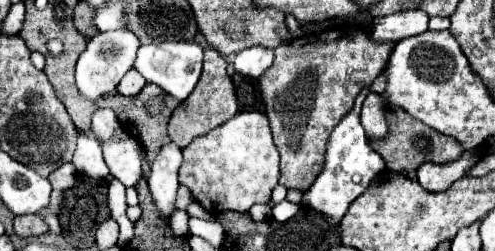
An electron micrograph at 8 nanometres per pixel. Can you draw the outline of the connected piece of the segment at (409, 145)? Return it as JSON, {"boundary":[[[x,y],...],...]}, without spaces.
{"boundary":[[[388,107],[386,109],[386,121],[388,121],[388,133],[384,139],[374,139],[370,141],[370,147],[382,155],[382,159],[386,161],[386,167],[394,173],[400,171],[416,171],[422,163],[426,161],[434,161],[434,163],[448,163],[454,161],[462,155],[462,145],[454,139],[454,137],[446,137],[438,131],[434,131],[432,127],[424,125],[422,121],[414,119],[412,115],[408,115],[404,109],[400,107]]]}

